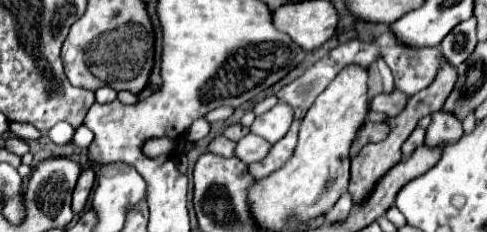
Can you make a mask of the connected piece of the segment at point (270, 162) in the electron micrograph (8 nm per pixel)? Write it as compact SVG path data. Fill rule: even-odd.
M294 120L288 134L270 148L268 156L262 162L248 166L252 178L264 178L264 176L272 174L274 170L278 170L286 162L286 158L292 156L292 152L296 148L296 140L298 140L298 126L300 126L300 120Z

